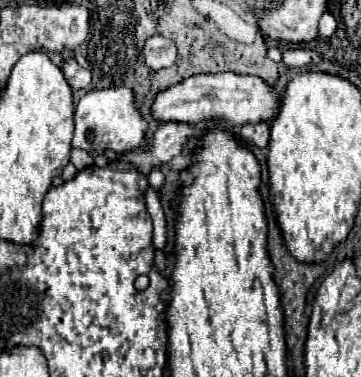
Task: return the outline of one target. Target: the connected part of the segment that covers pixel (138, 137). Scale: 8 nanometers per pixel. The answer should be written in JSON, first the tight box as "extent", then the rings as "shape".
{"extent":[72,86,148,156],"shape":[[[128,86],[92,90],[80,98],[74,112],[74,138],[72,148],[82,148],[90,154],[114,150],[118,156],[124,152],[146,148],[148,122],[136,108],[136,92]]]}

